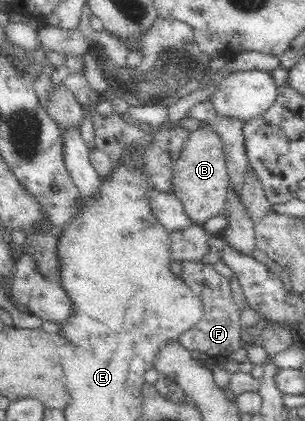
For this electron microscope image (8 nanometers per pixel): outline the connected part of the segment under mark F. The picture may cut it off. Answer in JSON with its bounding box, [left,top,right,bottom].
[178,261,242,358]

